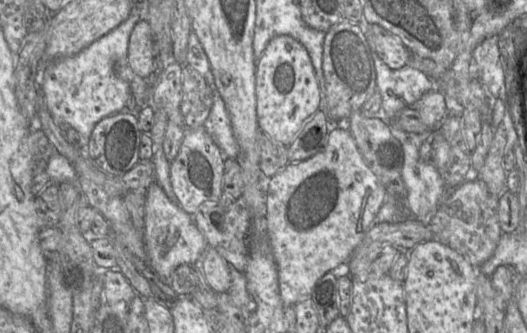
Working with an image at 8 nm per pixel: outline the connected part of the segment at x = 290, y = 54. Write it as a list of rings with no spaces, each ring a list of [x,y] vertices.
[[[275,36],[257,60],[255,77],[259,130],[288,147],[320,108],[320,90],[311,58],[306,48],[293,37]]]

